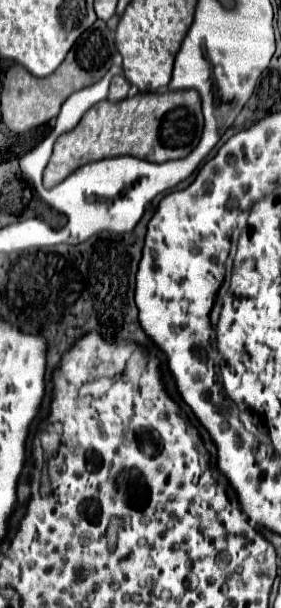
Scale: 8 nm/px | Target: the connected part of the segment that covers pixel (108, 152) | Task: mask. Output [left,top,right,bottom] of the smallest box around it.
[43,91,203,189]

